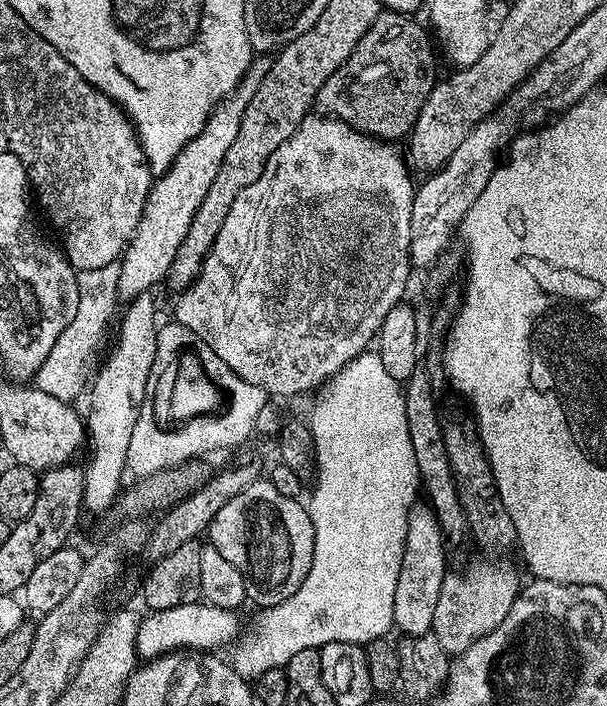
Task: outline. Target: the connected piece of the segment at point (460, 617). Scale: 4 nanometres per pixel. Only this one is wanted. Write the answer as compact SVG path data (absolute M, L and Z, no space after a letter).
M480 558L473 564L465 566L461 572L449 571L442 582L442 590L438 599L438 606L435 607L431 635L438 638L438 642L442 642L442 650L448 652L449 657L455 658L461 652L467 650L475 640L482 638L486 634L490 634L490 630L494 630L494 626L498 626L498 622L502 622L502 618L506 618L506 614L510 614L510 606L514 606L514 598L522 587L522 579L516 573L516 568L512 564L507 564L504 558Z

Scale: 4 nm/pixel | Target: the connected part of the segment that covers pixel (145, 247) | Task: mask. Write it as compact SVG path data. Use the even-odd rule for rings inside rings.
M260 56L253 59L239 85L230 95L216 104L215 110L208 116L198 135L183 147L167 171L153 181L148 191L146 206L143 207L142 218L118 262L120 266L118 294L121 299L131 300L140 293L153 291L156 284L165 281L168 270L173 264L174 254L185 238L190 222L193 221L203 198L206 198L211 183L217 178L222 160L227 150L230 150L231 143L237 138L238 130L241 129L246 106L250 104L250 99L261 85L269 66L267 57Z

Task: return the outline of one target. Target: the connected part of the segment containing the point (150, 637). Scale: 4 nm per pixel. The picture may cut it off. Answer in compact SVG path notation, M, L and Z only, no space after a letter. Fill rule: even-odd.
M207 602L152 612L141 619L137 631L136 655L140 658L155 658L181 650L220 650L216 648L223 644L231 645L241 635L240 620L236 616L239 615L231 608L215 608Z

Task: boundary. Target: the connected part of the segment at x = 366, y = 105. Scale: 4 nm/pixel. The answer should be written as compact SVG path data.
M381 11L362 42L354 46L354 54L322 82L315 107L323 115L335 116L356 131L381 140L396 142L399 136L407 137L438 79L433 41L426 28L424 33L423 26L412 20L411 15L402 12Z

